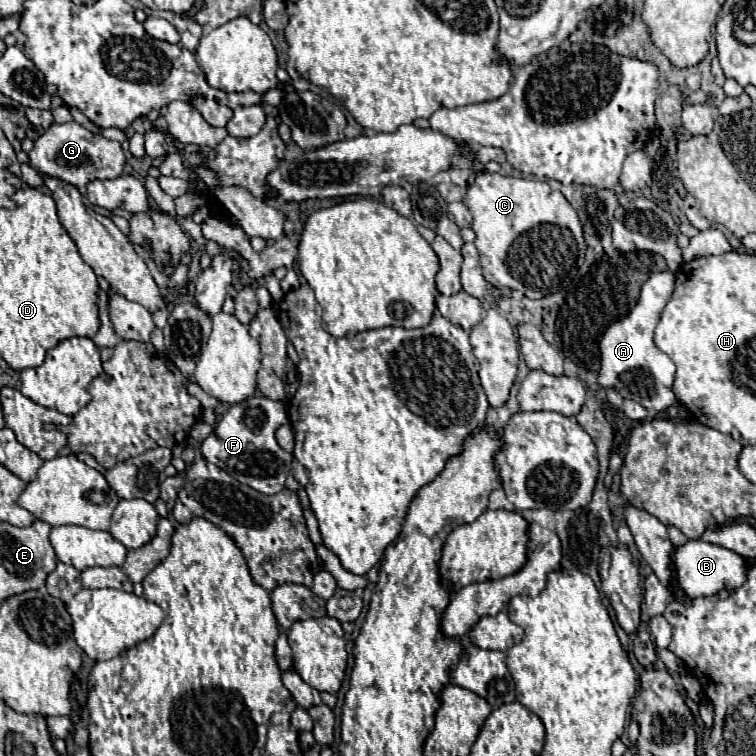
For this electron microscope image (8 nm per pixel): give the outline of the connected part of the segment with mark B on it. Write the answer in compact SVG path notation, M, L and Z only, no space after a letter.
M701 539L687 541L685 545L677 547L673 553L673 565L675 565L675 581L677 587L687 597L707 597L715 595L721 589L739 589L745 581L745 559L725 547L705 543Z

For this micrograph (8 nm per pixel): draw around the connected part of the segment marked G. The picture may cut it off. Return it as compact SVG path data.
M75 121L57 125L53 123L37 141L29 153L31 165L43 175L57 177L75 187L85 187L93 179L117 179L125 169L125 151L119 141L105 139L103 135L93 135Z

